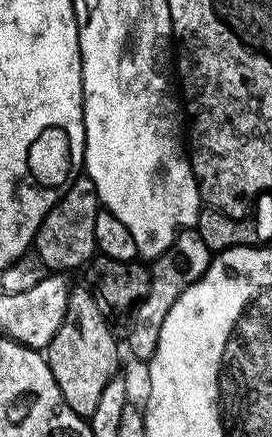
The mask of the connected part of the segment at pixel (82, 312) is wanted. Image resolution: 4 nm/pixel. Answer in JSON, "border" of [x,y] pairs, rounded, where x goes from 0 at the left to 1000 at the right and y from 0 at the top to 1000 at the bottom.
{"border":[[[313,654],[272,657],[246,682],[246,719],[173,799],[188,856],[202,856],[202,874],[217,874],[232,911],[246,911],[246,929],[316,957],[342,945],[364,908],[379,904],[379,883],[434,858],[430,778],[401,741],[338,666]]]}

